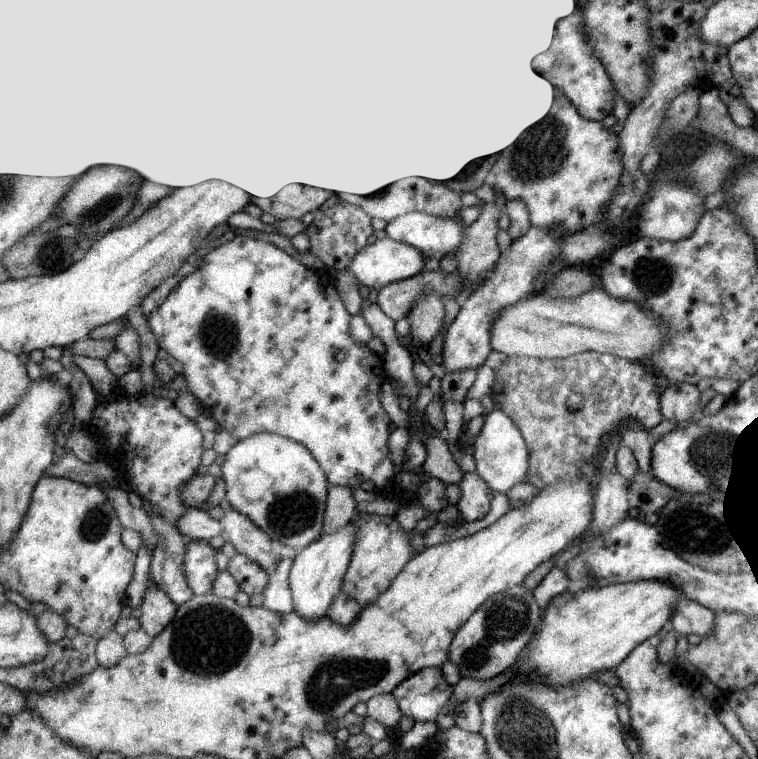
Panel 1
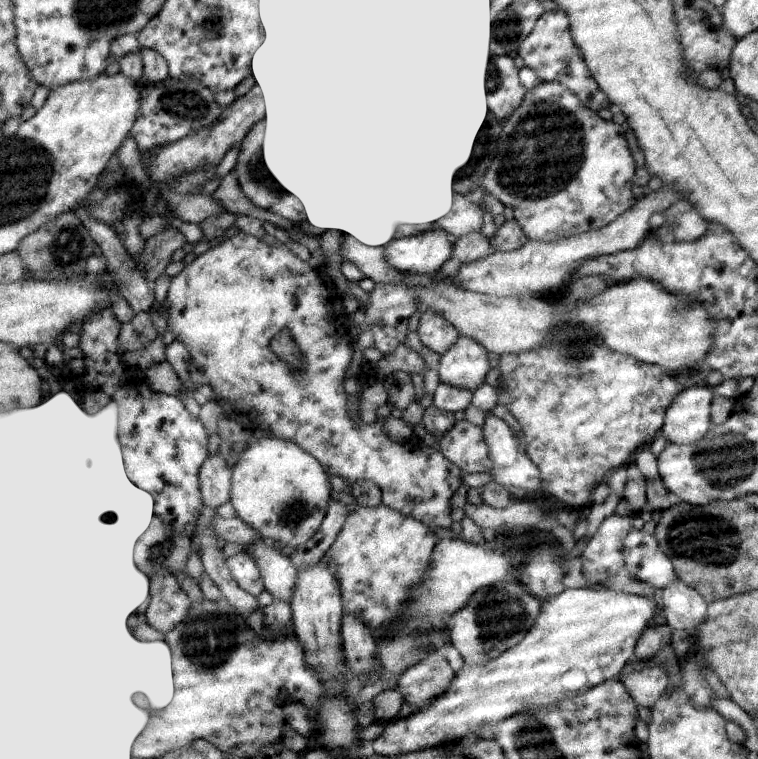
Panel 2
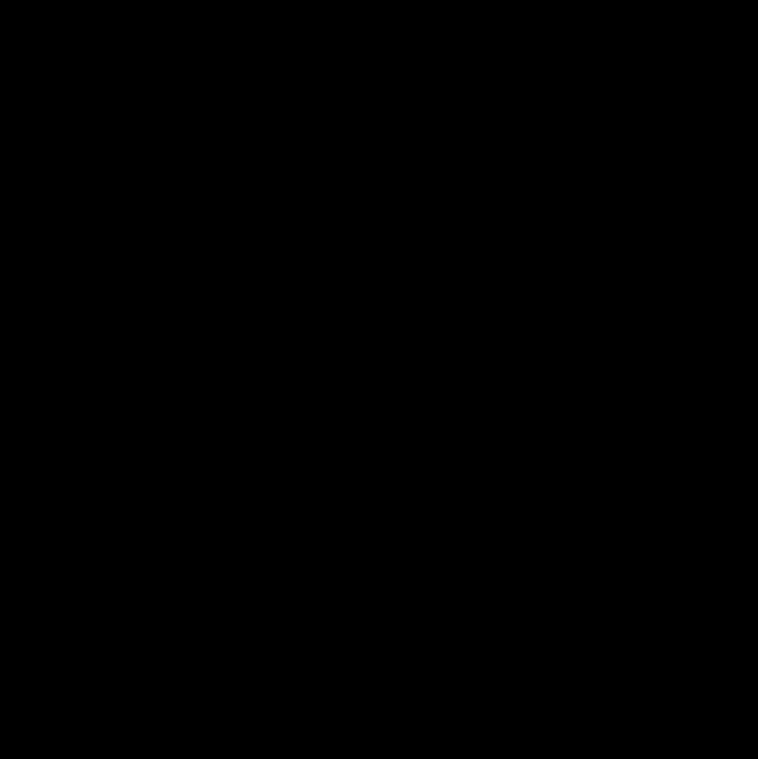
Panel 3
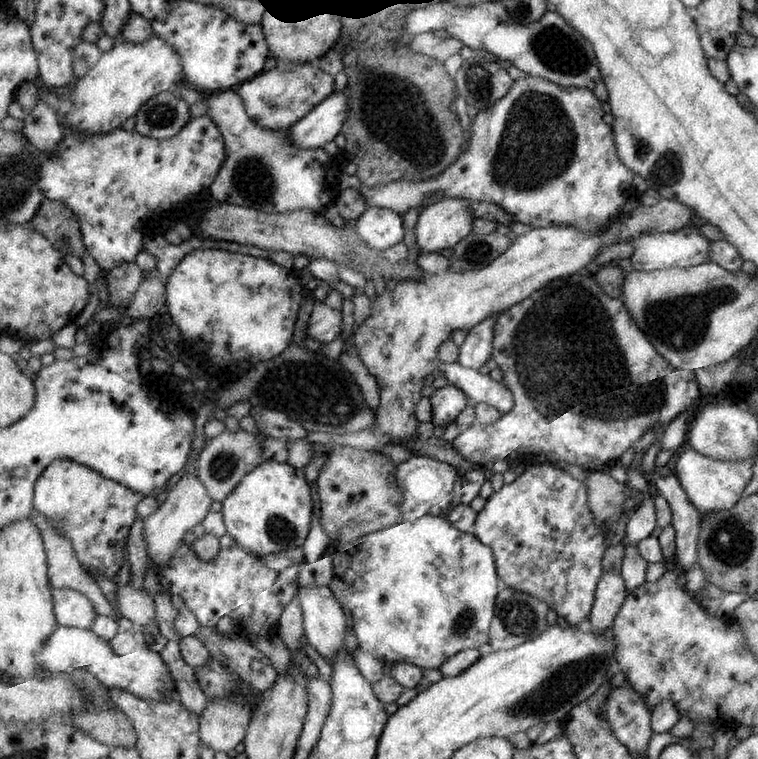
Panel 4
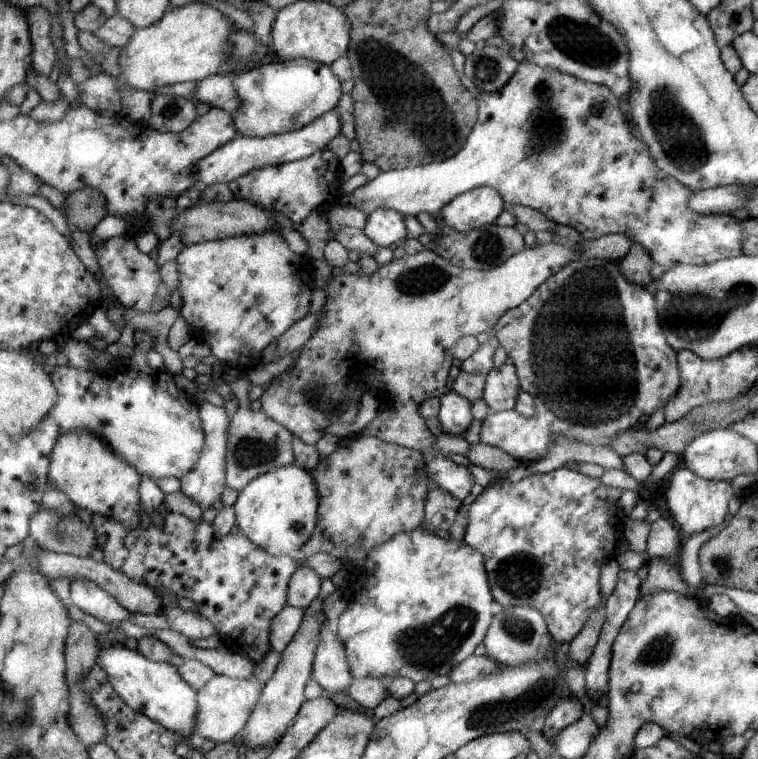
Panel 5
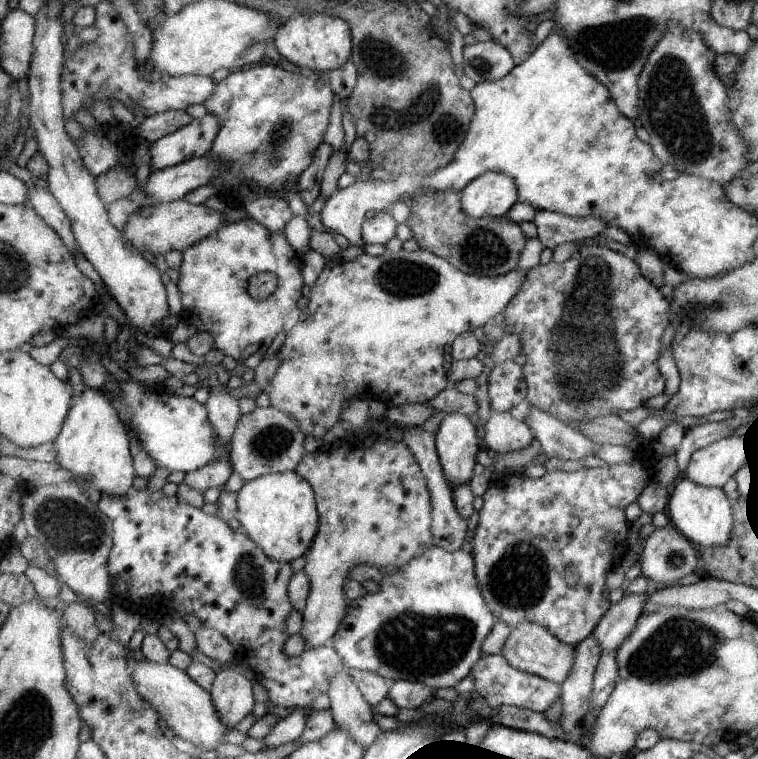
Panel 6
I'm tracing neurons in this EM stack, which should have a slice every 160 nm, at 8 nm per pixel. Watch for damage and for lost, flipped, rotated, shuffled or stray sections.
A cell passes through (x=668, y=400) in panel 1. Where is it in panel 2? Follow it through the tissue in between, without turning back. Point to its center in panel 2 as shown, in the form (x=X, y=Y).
(x=688, y=419)

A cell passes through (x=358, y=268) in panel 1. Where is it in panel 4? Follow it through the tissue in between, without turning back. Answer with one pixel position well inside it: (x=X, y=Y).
(x=444, y=225)

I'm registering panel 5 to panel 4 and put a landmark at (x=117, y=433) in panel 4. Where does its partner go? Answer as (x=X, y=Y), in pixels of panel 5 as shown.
(x=128, y=427)

